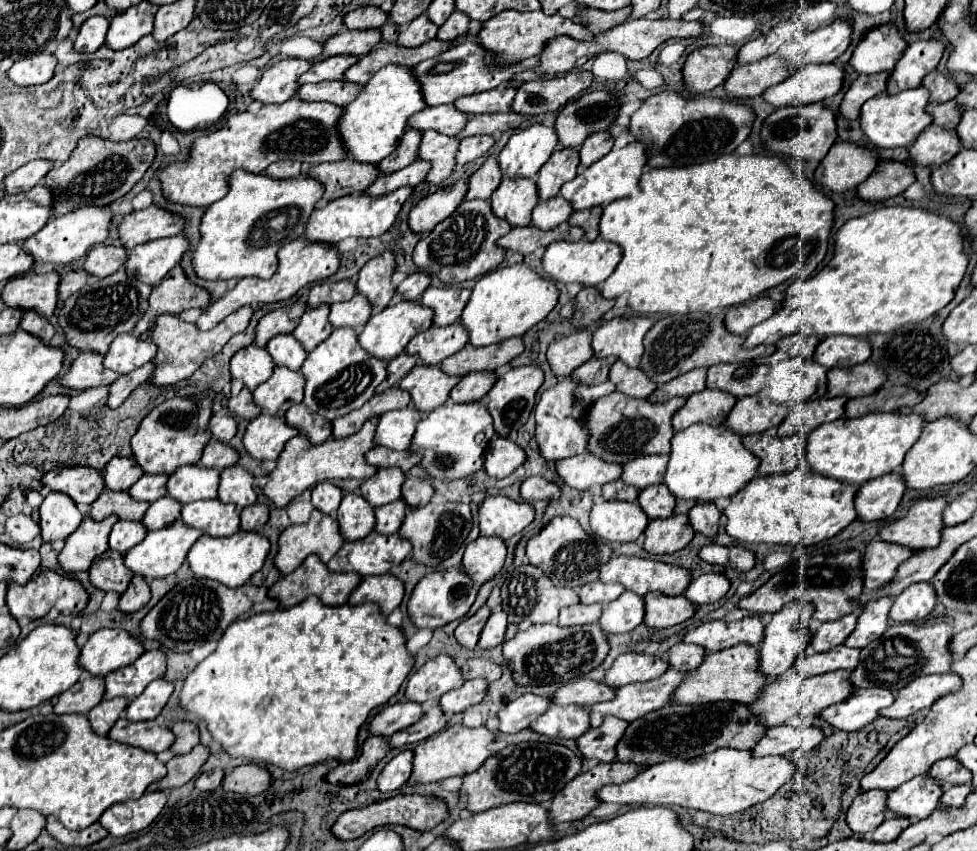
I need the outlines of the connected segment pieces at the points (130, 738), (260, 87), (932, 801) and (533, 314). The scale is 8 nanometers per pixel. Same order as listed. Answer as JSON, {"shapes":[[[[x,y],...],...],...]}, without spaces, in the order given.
{"shapes":[[[[119,718],[115,722],[115,726],[109,732],[109,738],[155,754],[171,748],[171,744],[175,742],[175,734],[171,734],[171,730],[165,724],[157,724],[155,720],[131,722],[127,718]]],[[[287,58],[275,62],[263,72],[259,82],[251,88],[251,98],[263,104],[281,104],[287,102],[299,88],[297,78],[307,72],[311,64],[307,60]]],[[[915,776],[907,784],[895,788],[889,792],[885,802],[885,814],[889,818],[909,818],[909,820],[921,820],[927,818],[939,804],[943,788],[931,782],[929,776]]],[[[527,264],[503,266],[485,274],[473,286],[473,294],[461,316],[461,322],[469,330],[469,344],[491,346],[513,336],[523,336],[555,308],[557,298],[559,288],[555,282],[541,278]]]]}

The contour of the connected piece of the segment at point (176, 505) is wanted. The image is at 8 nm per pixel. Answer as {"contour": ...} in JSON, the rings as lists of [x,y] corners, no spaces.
{"contour":[[[163,496],[149,506],[149,510],[143,516],[143,524],[149,530],[161,530],[179,518],[179,510],[181,502],[175,502],[175,498],[171,496]]]}

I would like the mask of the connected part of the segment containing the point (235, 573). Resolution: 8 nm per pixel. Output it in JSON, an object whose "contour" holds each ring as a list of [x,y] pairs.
{"contour":[[[239,530],[233,536],[223,536],[223,538],[211,538],[211,536],[201,536],[189,550],[187,562],[193,570],[195,576],[217,580],[225,586],[241,586],[245,584],[255,572],[259,572],[267,560],[267,554],[271,550],[271,542],[267,536],[259,532],[245,532]]]}

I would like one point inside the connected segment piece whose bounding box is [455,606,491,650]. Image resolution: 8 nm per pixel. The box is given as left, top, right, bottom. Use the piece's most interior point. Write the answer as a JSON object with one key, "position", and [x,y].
{"position":[467,633]}

